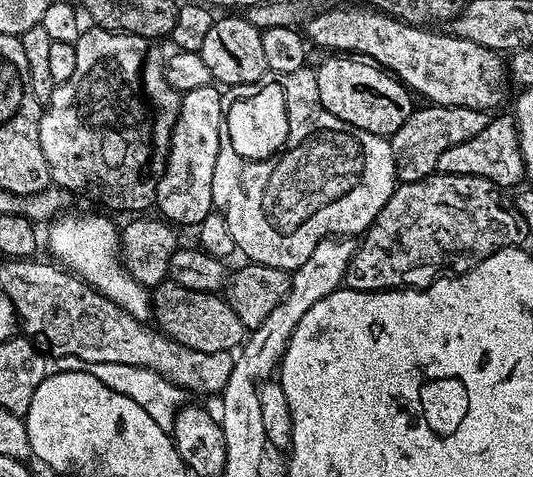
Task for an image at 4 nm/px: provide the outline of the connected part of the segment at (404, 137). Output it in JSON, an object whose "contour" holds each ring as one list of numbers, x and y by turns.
{"contour":[[442,104,415,107,408,122,404,122,404,126,400,126,400,130,396,130,394,135,389,137,397,179,401,183,411,184,435,175,440,154,444,154,448,146,460,146,460,142,468,142,468,138,480,134,480,130,484,130,484,126,488,126,491,119,491,113,481,108,445,108]]}

